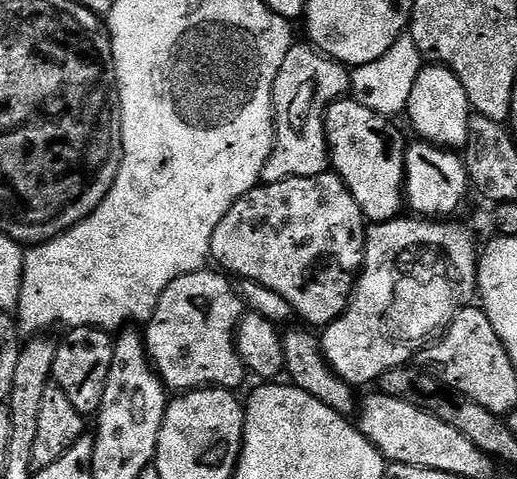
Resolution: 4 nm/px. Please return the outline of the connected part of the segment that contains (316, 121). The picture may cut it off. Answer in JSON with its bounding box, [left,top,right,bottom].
[260,43,352,184]

